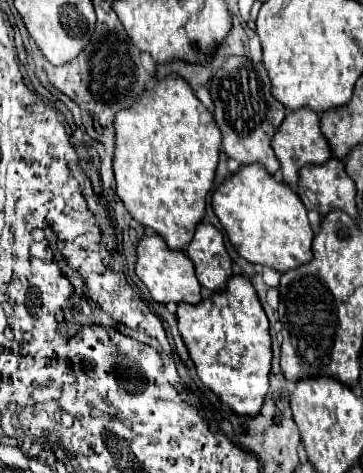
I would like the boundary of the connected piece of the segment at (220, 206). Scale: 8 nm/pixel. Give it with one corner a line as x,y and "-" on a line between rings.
249,164
229,176
211,198
213,210
229,236
231,246
251,264
267,266
277,272
295,270
313,258
313,230
309,226
307,208
295,190
285,182
275,182
261,164

